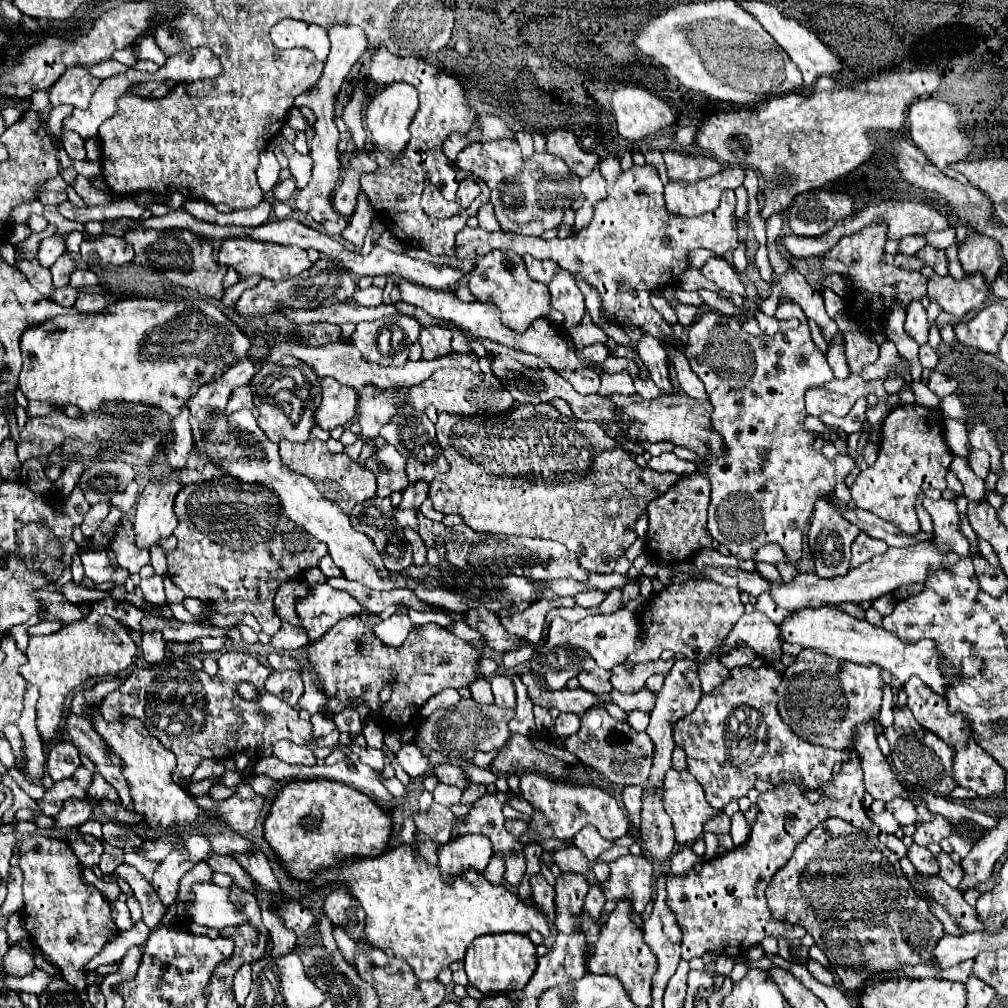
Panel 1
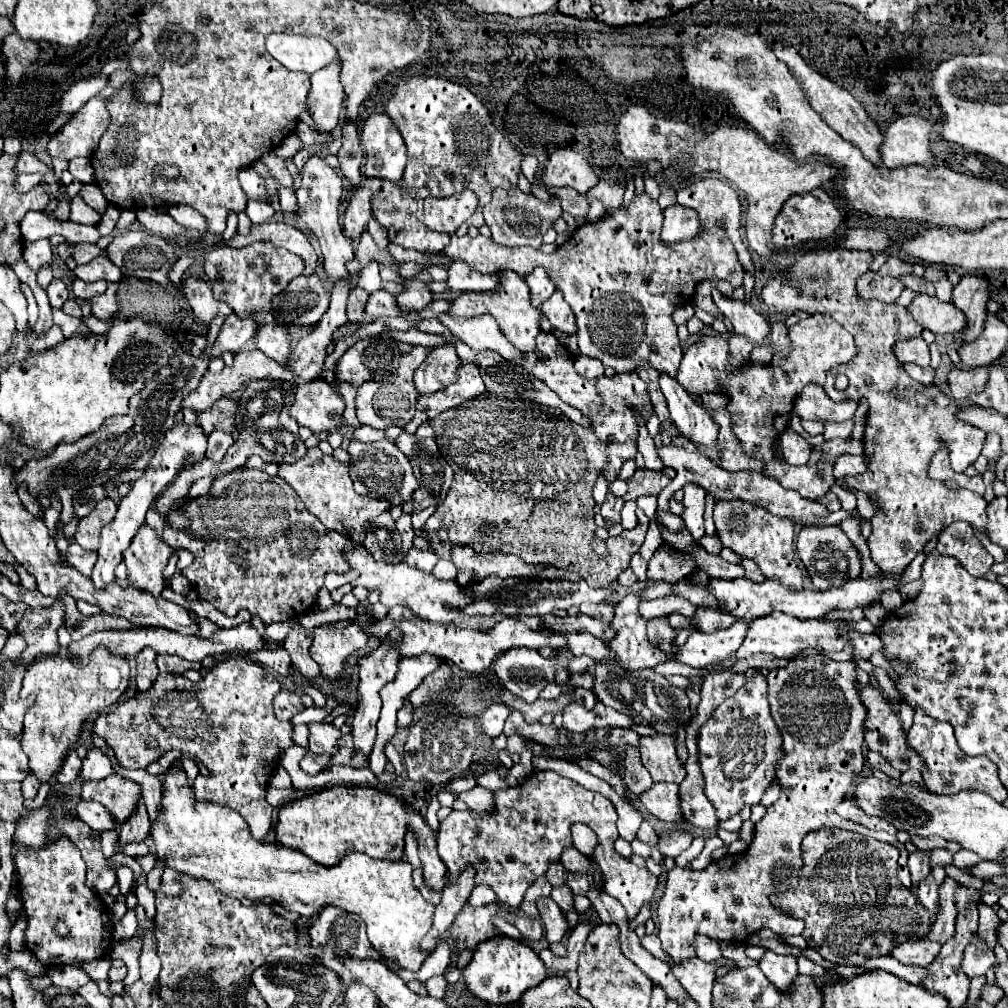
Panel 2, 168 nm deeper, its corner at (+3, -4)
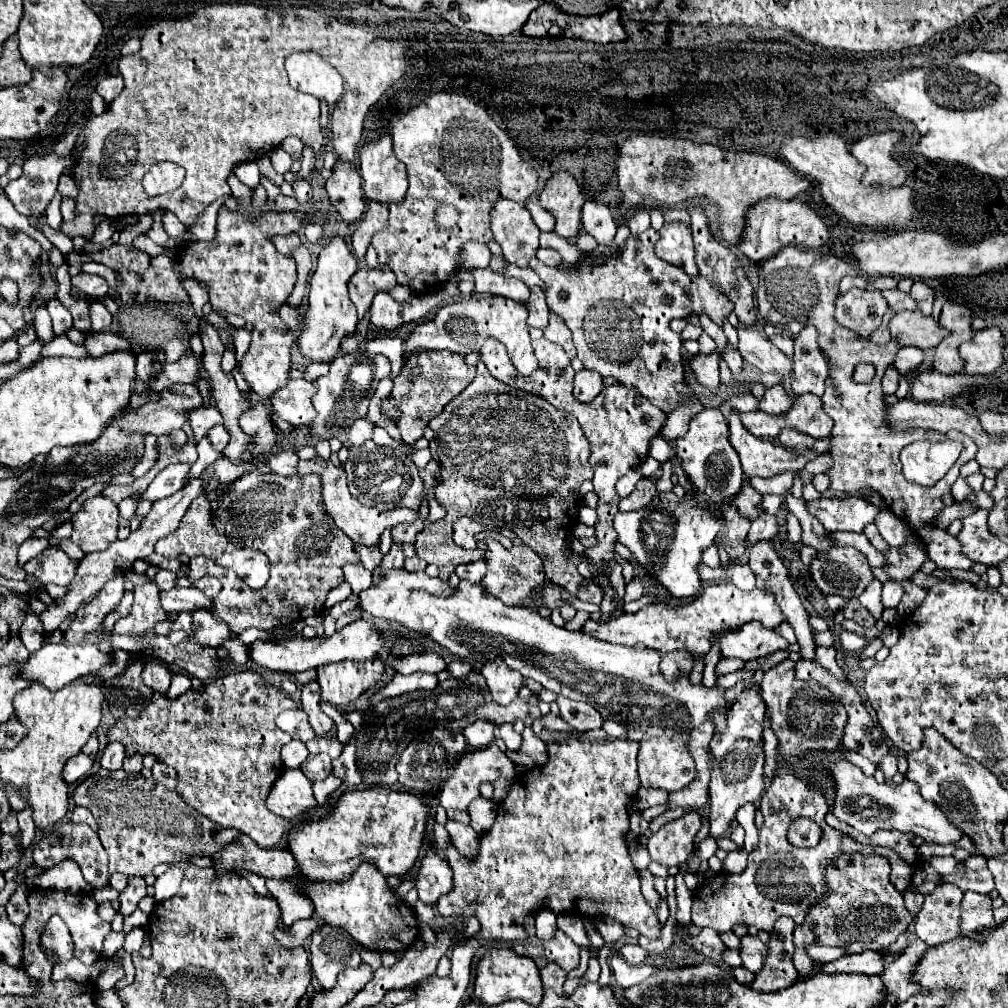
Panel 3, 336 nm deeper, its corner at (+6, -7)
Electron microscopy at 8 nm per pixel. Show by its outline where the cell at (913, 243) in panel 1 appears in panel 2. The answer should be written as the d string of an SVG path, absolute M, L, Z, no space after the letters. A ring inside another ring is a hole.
M889 256L889 258L887 258L887 262L885 262L885 270L887 270L887 274L889 274L889 276L895 276L895 278L909 274L909 272L911 272L911 268L913 268L913 264L911 264L909 260L893 258L893 256Z

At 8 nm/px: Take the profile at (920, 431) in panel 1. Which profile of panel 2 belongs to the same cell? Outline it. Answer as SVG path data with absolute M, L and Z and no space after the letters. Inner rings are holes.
M813 246L791 266L791 270L775 274L765 284L761 298L769 312L791 314L803 310L809 314L827 314L853 334L857 356L849 364L833 368L823 390L835 402L853 398L859 404L861 398L867 400L867 424L863 440L867 470L859 476L845 478L845 482L855 490L865 490L865 494L879 498L879 512L871 520L871 558L883 572L901 574L907 564L925 548L925 544L937 538L939 532L953 522L965 520L973 528L985 532L987 516L983 496L967 492L965 488L951 490L945 482L931 480L927 476L929 460L943 444L949 448L953 470L963 472L969 464L973 464L973 460L979 458L985 444L985 432L957 420L955 412L959 406L955 400L935 386L927 388L911 380L903 366L895 360L895 342L917 338L921 336L923 328L911 320L905 306L883 304L879 300L863 302L857 296L855 282L863 272L869 270L871 260L871 252ZM841 372L849 376L849 388L845 392L837 392L833 386L829 386L831 380L835 380L835 376Z

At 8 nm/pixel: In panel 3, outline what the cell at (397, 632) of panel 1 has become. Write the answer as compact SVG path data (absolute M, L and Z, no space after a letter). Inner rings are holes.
M352 739L344 747L342 755L332 761L334 775L340 777L348 789L356 789L362 783L362 769L358 767L358 761L356 761L358 755L356 755L356 751L358 751L358 745L356 745L356 739Z

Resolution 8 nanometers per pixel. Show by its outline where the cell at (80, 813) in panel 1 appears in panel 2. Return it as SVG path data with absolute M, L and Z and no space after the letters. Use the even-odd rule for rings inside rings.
M45 806L27 812L25 818L17 822L13 842L21 844L21 846L27 846L27 848L37 848L37 850L47 846L49 844L47 838L45 838L47 818L49 818L49 812L45 812Z

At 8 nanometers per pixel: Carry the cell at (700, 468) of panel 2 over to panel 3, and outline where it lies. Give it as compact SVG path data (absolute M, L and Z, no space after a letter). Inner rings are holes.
M748 479L742 481L742 489L730 499L730 505L736 509L736 513L748 521L758 519L760 515L764 515L762 509L762 495L750 485Z

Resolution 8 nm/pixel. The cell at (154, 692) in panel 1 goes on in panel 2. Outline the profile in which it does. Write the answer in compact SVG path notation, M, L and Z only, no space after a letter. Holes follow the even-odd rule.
M229 658L219 662L199 682L189 682L187 678L173 676L173 674L159 674L159 676L163 676L163 680L155 682L151 690L137 692L133 698L99 714L93 724L93 732L107 740L107 744L115 752L117 762L123 768L145 768L170 750L195 754L203 766L209 770L207 776L199 774L193 784L197 800L235 808L247 820L253 838L263 840L273 828L273 806L265 802L265 792L267 792L269 780L275 774L275 764L281 762L283 750L287 750L293 744L291 724L279 722L273 714L275 692L281 692L279 680L267 666L263 668L257 662L251 662L245 658ZM147 736L155 738L159 747L147 748L145 746Z

